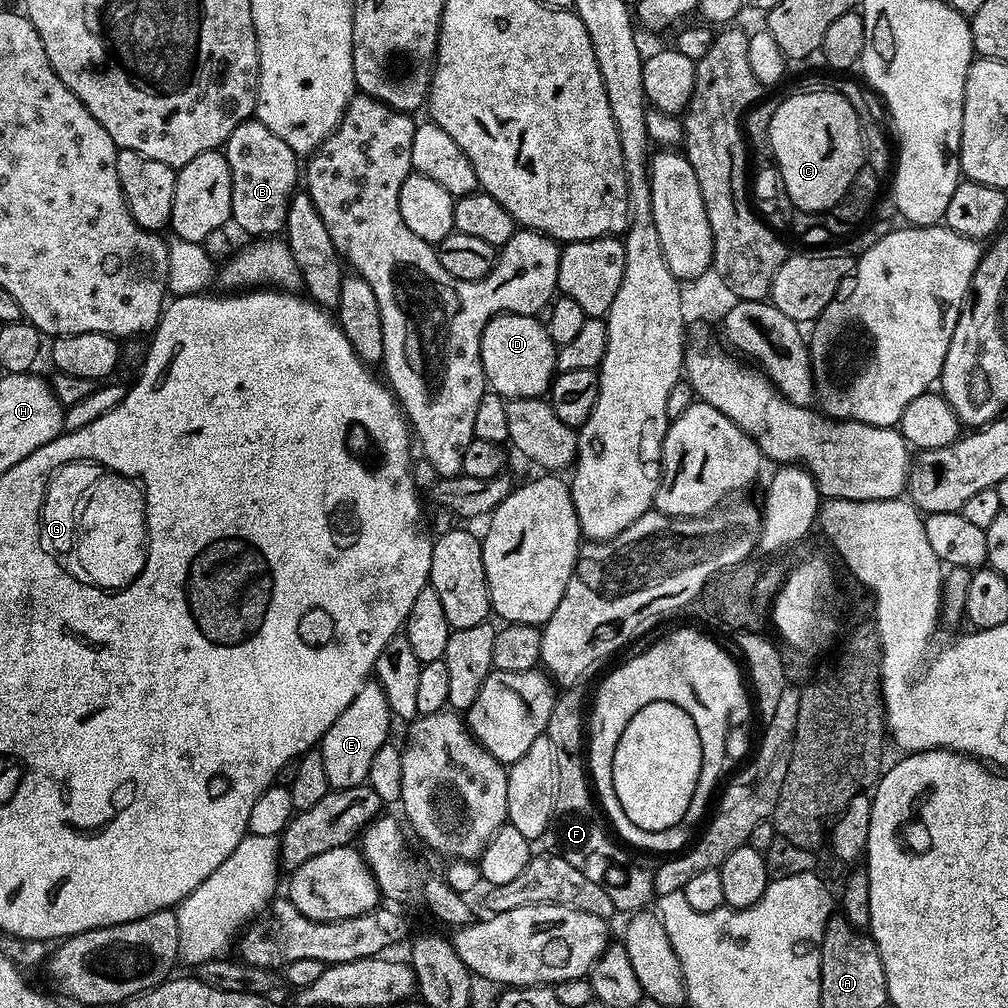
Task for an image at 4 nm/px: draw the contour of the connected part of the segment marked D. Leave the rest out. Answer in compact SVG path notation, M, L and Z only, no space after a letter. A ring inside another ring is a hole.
M501 314L484 325L480 358L487 387L503 398L540 398L551 389L558 372L558 348L536 316Z

